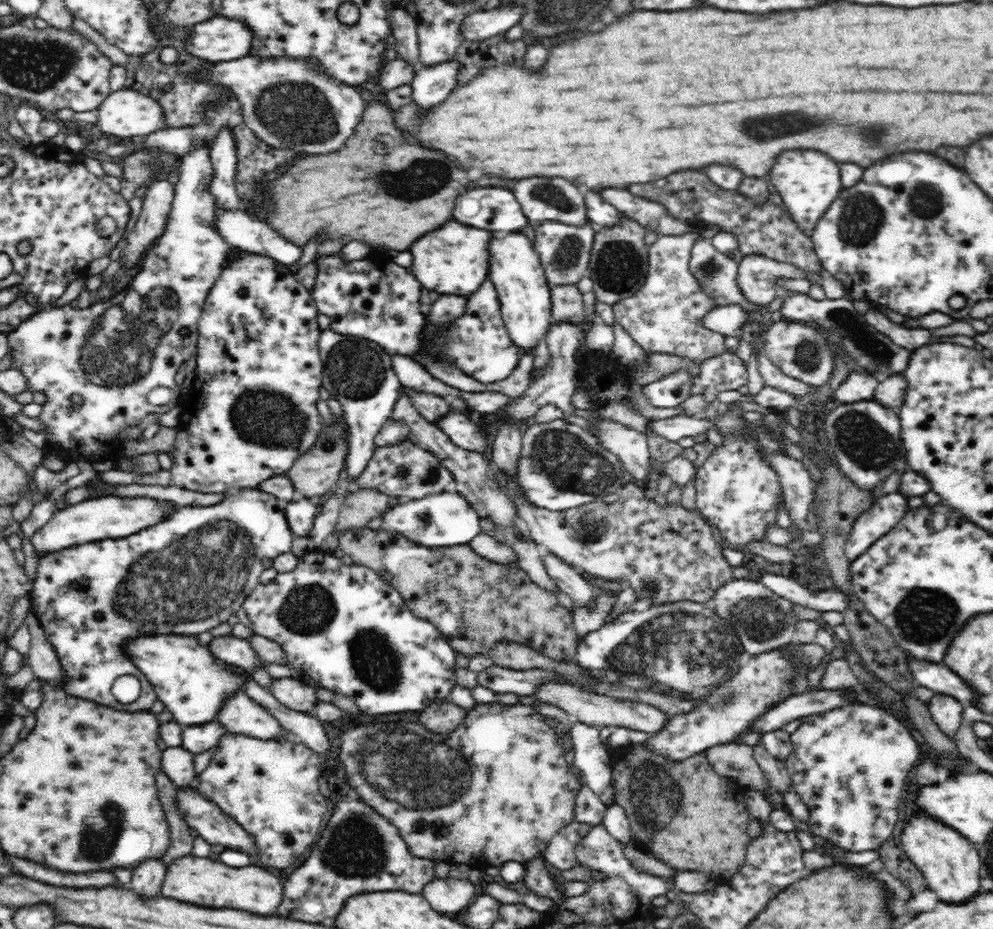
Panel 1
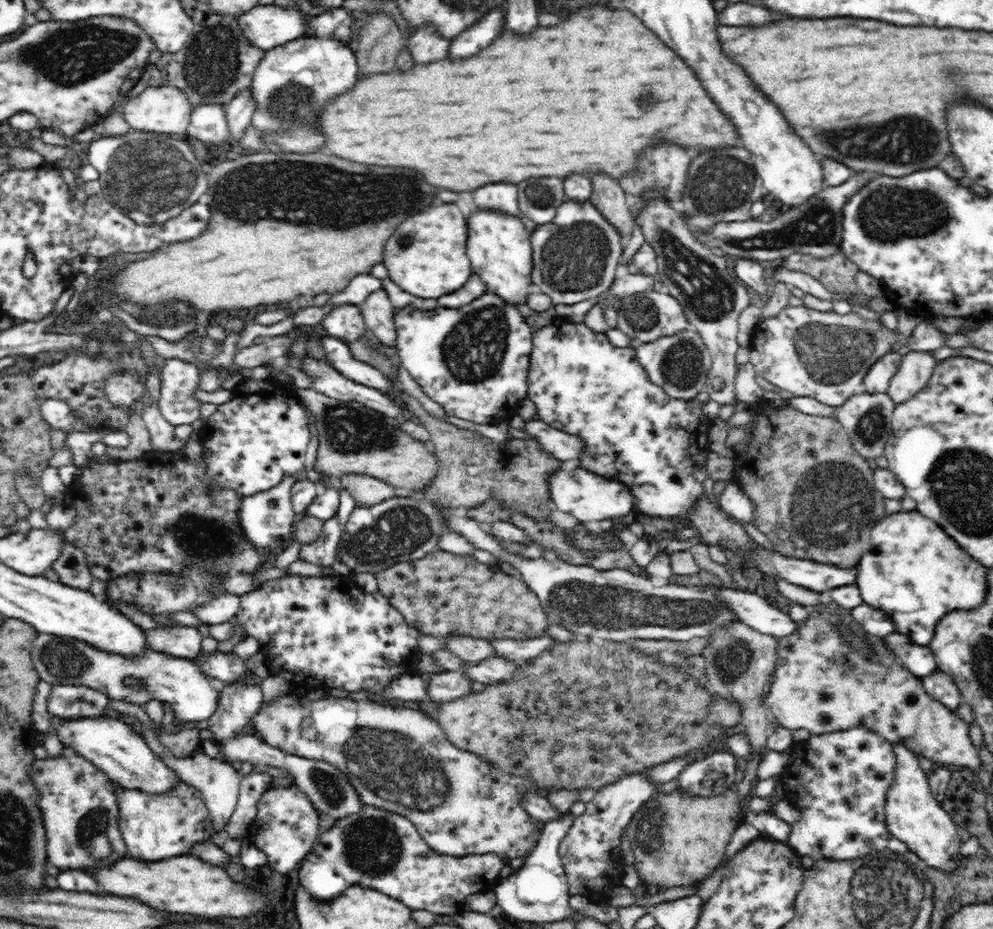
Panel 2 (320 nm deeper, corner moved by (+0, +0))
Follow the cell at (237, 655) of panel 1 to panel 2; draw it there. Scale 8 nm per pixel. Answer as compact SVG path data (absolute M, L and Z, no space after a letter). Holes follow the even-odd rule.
M176 624L144 628L148 647L171 657L191 660L200 652L202 636L194 627Z

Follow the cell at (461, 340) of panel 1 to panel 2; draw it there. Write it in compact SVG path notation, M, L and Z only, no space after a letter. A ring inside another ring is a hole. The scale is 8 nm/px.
M492 292L480 296L478 300L470 302L464 308L453 309L438 306L434 310L420 310L412 306L405 306L397 310L393 318L396 327L396 344L394 344L390 354L395 362L399 362L408 370L410 376L418 383L422 391L428 395L428 398L444 408L448 416L456 416L456 418L470 420L470 422L476 422L476 424L500 424L506 422L506 420L500 419L502 410L517 410L520 401L524 400L528 390L528 368L531 365L533 333L524 320L525 317L520 314L520 311L513 304L509 304Z

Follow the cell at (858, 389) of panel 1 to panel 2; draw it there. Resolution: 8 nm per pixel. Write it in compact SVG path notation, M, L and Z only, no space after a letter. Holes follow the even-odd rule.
M892 351L878 359L863 378L863 390L872 394L886 393L890 379L900 366L903 356Z

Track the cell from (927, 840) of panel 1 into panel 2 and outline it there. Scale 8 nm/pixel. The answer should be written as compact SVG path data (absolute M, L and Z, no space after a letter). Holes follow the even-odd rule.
M898 743L895 747L895 757L896 757L896 766L894 766L894 781L892 782L892 784L890 784L890 786L888 786L888 790L886 790L886 802L884 802L884 816L886 819L886 826L888 829L888 832L890 832L891 836L893 836L894 838L898 838L898 840L902 840L902 842L904 842L904 844L906 844L906 846L908 846L908 848L910 848L910 851L912 851L914 854L917 854L918 857L922 858L922 860L924 860L924 862L926 862L926 864L928 864L928 867L936 867L939 868L940 870L944 870L945 872L956 872L954 871L954 868L956 868L956 866L958 866L958 864L961 864L961 868L963 866L962 862L960 862L960 860L962 860L962 856L960 856L960 854L958 854L958 848L961 848L961 852L962 852L962 847L960 846L960 836L958 836L958 828L956 828L956 823L954 821L952 821L952 817L951 814L948 814L947 810L942 810L942 801L941 800L934 800L934 795L932 794L931 788L929 787L929 783L928 783L928 778L927 778L927 774L922 772L922 768L920 768L920 764L918 763L918 759L916 758L916 756L912 755L912 752L909 751L907 749L907 747L905 747L904 745L902 745L902 743Z

